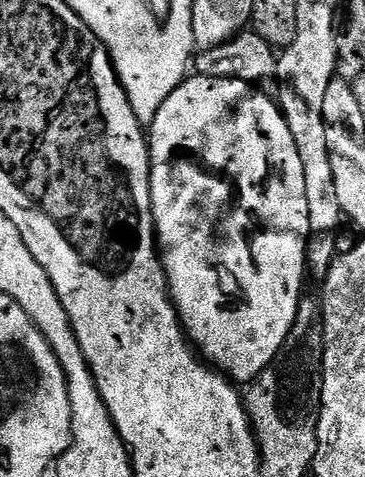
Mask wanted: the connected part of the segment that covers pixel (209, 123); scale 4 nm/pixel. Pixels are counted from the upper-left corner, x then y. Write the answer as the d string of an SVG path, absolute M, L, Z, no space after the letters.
M187 76L168 99L164 107L156 111L156 119L148 127L150 146L150 194L154 212L154 232L158 235L158 248L162 266L166 272L166 284L170 286L170 299L174 310L182 322L186 336L195 350L219 373L235 383L252 383L276 359L280 347L290 334L298 314L298 303L303 300L302 280L307 280L306 238L310 236L308 227L308 199L304 192L304 163L300 163L300 151L296 151L296 139L288 131L286 116L273 96L265 97L261 88L236 79L216 79L215 77Z

